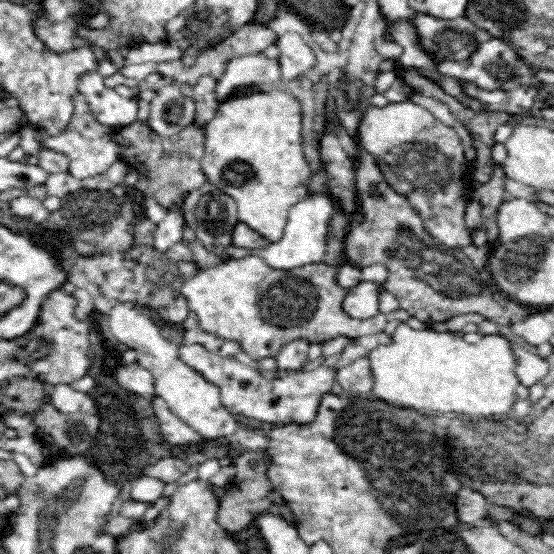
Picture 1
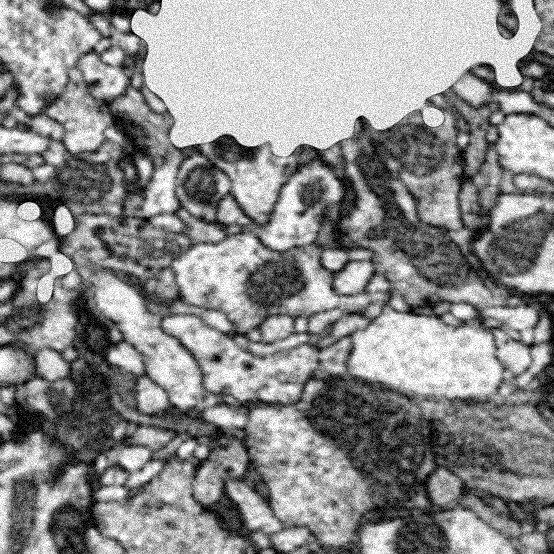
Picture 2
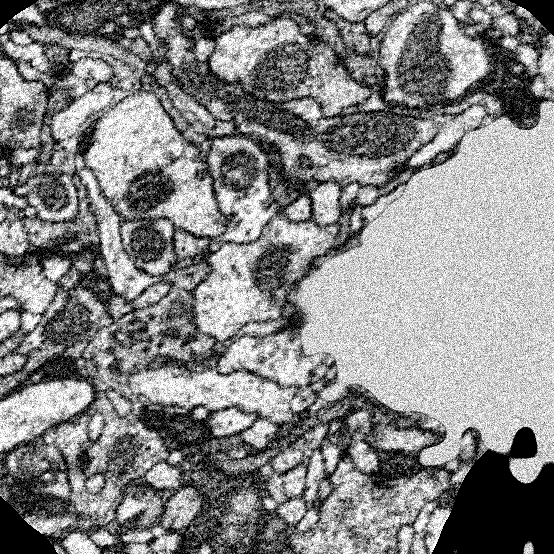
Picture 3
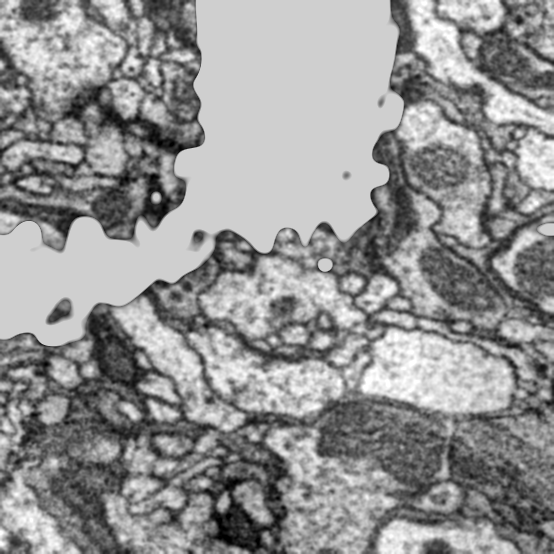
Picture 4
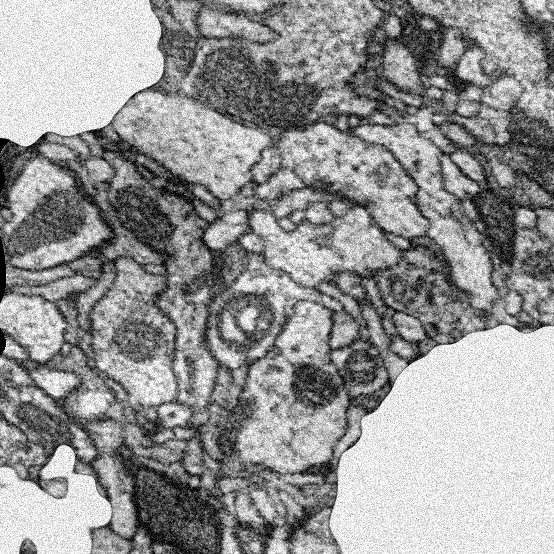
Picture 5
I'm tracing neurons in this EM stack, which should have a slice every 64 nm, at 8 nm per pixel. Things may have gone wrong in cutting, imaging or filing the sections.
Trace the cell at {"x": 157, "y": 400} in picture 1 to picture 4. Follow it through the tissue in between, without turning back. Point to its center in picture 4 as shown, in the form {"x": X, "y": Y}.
{"x": 160, "y": 413}

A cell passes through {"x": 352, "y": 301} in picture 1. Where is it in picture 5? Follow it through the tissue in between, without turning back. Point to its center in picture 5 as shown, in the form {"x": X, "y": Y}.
{"x": 227, "y": 229}

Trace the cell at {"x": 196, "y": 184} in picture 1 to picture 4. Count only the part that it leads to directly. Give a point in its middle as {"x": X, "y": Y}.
{"x": 169, "y": 132}

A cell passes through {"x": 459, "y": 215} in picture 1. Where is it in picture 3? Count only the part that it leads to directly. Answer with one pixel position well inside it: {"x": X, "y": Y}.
{"x": 275, "y": 61}

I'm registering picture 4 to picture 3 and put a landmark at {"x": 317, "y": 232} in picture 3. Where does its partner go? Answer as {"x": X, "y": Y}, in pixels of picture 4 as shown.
{"x": 348, "y": 308}

